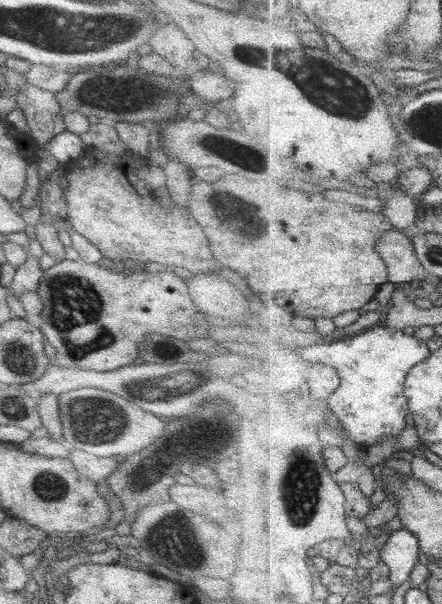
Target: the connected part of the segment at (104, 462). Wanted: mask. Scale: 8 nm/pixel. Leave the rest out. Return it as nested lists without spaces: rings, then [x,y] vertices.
[[[71,448],[67,457],[80,476],[84,476],[87,480],[93,480],[95,483],[99,482],[101,478],[109,476],[118,467],[113,456],[97,458],[81,449]]]

